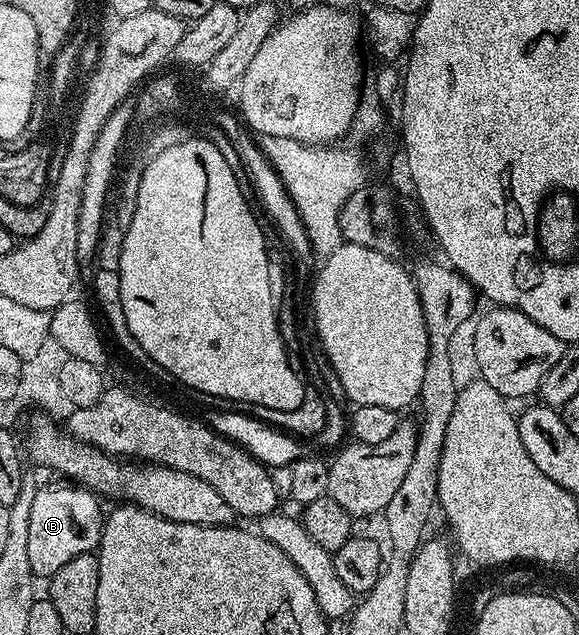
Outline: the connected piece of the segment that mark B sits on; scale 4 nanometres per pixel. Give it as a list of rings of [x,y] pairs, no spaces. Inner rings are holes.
[[[42,483],[31,501],[27,555],[31,561],[33,575],[37,578],[53,576],[62,566],[67,566],[71,558],[79,558],[79,554],[93,552],[101,542],[102,501],[89,489],[76,483],[61,483],[65,484]]]

